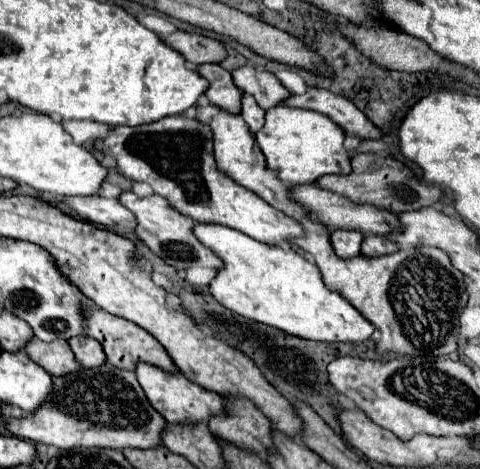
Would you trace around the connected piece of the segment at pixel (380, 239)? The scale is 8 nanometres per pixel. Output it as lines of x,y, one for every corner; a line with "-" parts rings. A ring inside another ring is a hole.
365,236
363,244
361,244
361,256
367,256
367,258
393,254
397,250
399,250
399,246
385,236

